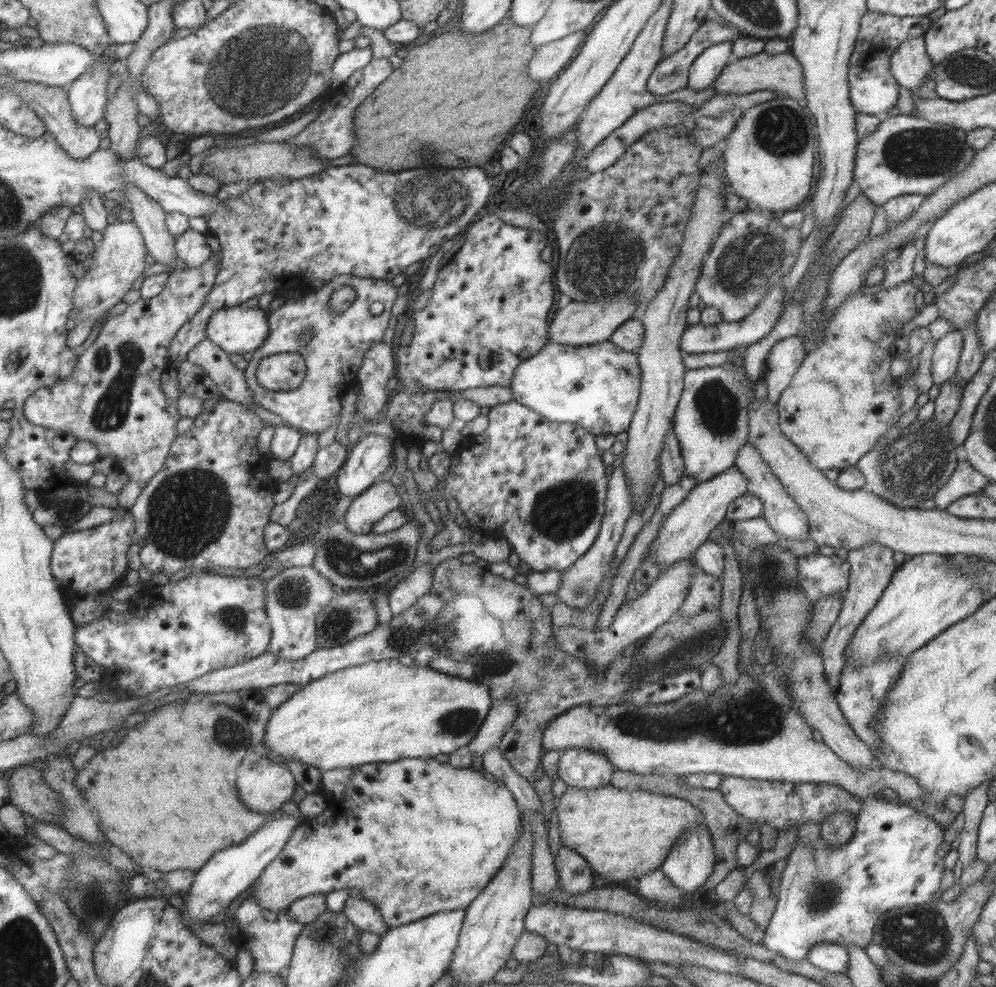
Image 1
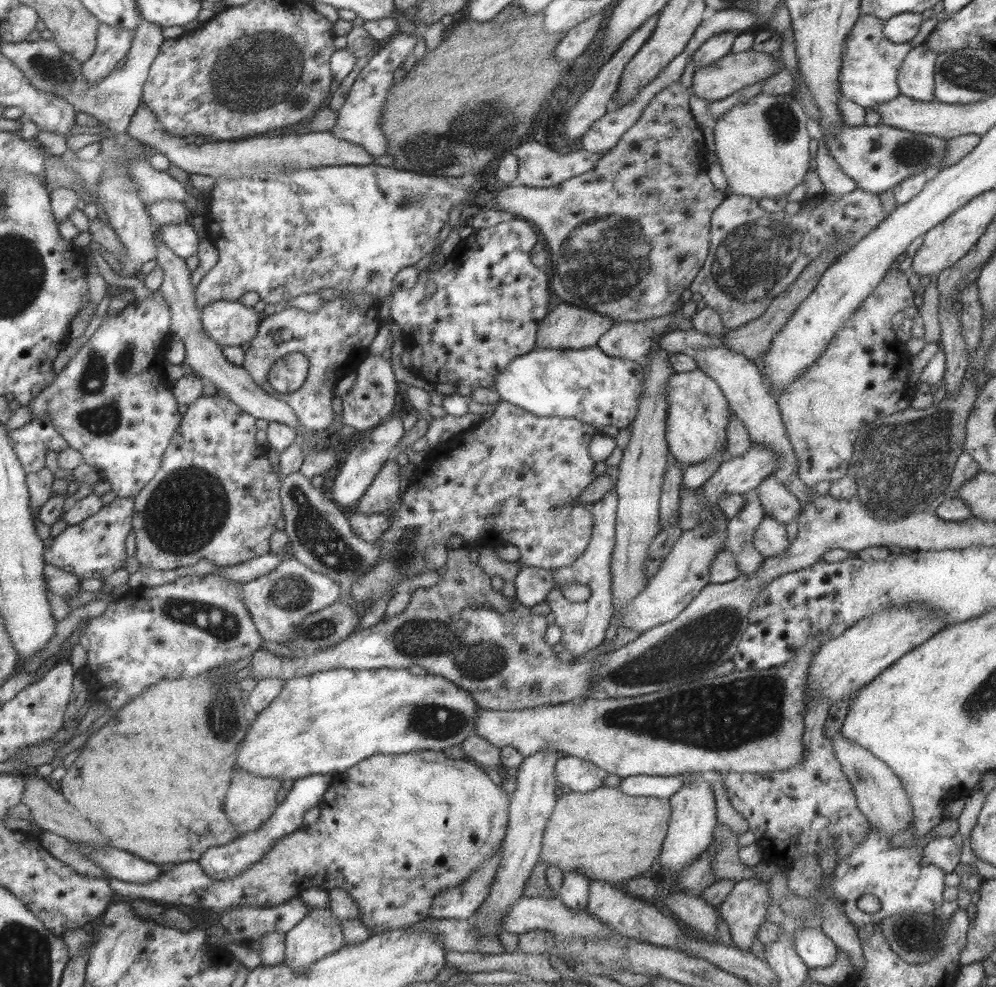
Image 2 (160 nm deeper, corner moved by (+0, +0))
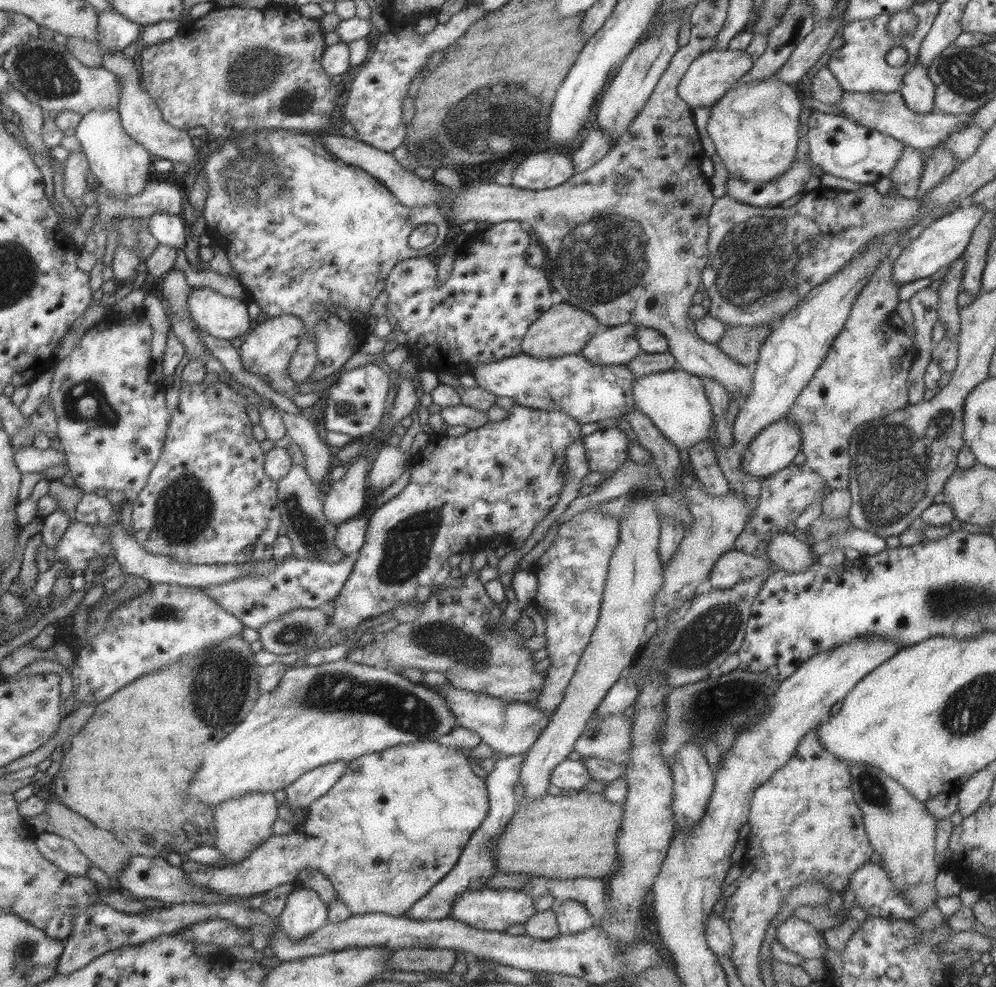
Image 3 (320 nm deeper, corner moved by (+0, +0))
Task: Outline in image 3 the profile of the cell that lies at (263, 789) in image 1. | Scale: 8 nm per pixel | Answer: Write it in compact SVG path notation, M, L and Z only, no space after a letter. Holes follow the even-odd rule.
M248 792L215 806L212 828L215 829L213 849L219 851L223 867L241 863L247 856L272 836L271 824L277 818L277 801L271 792Z

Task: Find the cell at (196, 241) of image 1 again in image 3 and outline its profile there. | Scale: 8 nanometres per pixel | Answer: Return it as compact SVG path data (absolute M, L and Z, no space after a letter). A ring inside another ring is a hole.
M156 212L147 218L148 233L158 244L183 248L185 238L188 237L186 221L181 215Z

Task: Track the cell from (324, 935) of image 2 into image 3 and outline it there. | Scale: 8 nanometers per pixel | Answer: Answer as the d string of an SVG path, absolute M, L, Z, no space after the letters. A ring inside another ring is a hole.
M296 883L292 889L291 894L285 900L285 908L276 916L276 920L278 920L279 928L288 934L292 941L298 941L327 922L327 906L313 890L303 888Z

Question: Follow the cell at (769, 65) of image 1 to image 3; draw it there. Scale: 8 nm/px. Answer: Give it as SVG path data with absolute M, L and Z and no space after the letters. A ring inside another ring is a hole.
M725 48L702 52L689 63L683 76L679 79L676 86L677 96L691 109L711 107L729 87L738 82L741 75L751 68L752 62L753 58L745 51Z

